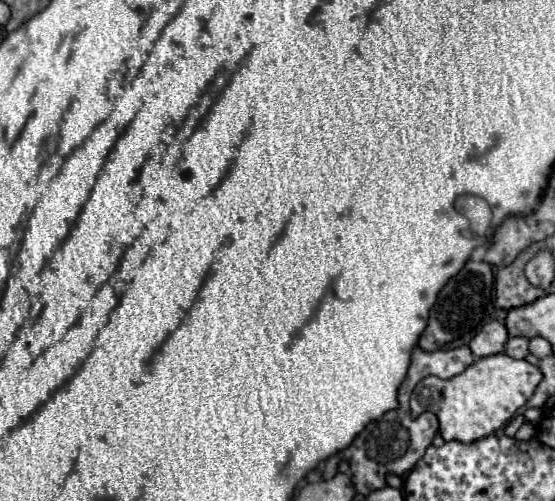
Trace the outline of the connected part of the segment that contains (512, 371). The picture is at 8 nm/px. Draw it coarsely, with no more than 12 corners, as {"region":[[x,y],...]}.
{"region":[[505,354],[423,378],[415,416],[471,444],[531,398],[539,368]]}

